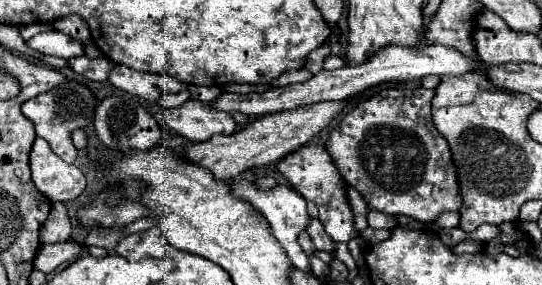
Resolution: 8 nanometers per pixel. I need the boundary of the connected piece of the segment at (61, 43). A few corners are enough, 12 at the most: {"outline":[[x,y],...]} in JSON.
{"outline":[[57,31],[35,35],[27,47],[63,59],[83,55],[83,45]]}

